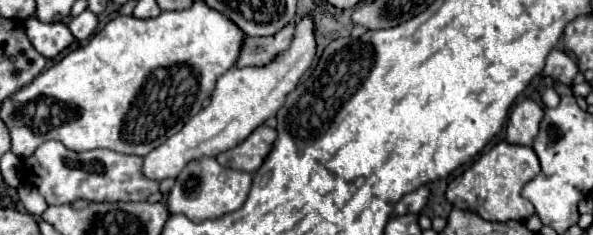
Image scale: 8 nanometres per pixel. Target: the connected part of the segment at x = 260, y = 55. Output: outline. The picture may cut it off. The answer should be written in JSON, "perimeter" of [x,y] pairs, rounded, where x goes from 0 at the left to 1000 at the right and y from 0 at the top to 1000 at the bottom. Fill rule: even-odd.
{"perimeter":[[[486,102],[469,145],[452,153],[452,162],[422,162],[418,153],[411,170],[411,196],[408,196],[398,281],[445,281],[445,272],[452,272],[469,221],[476,221],[489,196],[492,136],[496,136],[496,102]]]}

